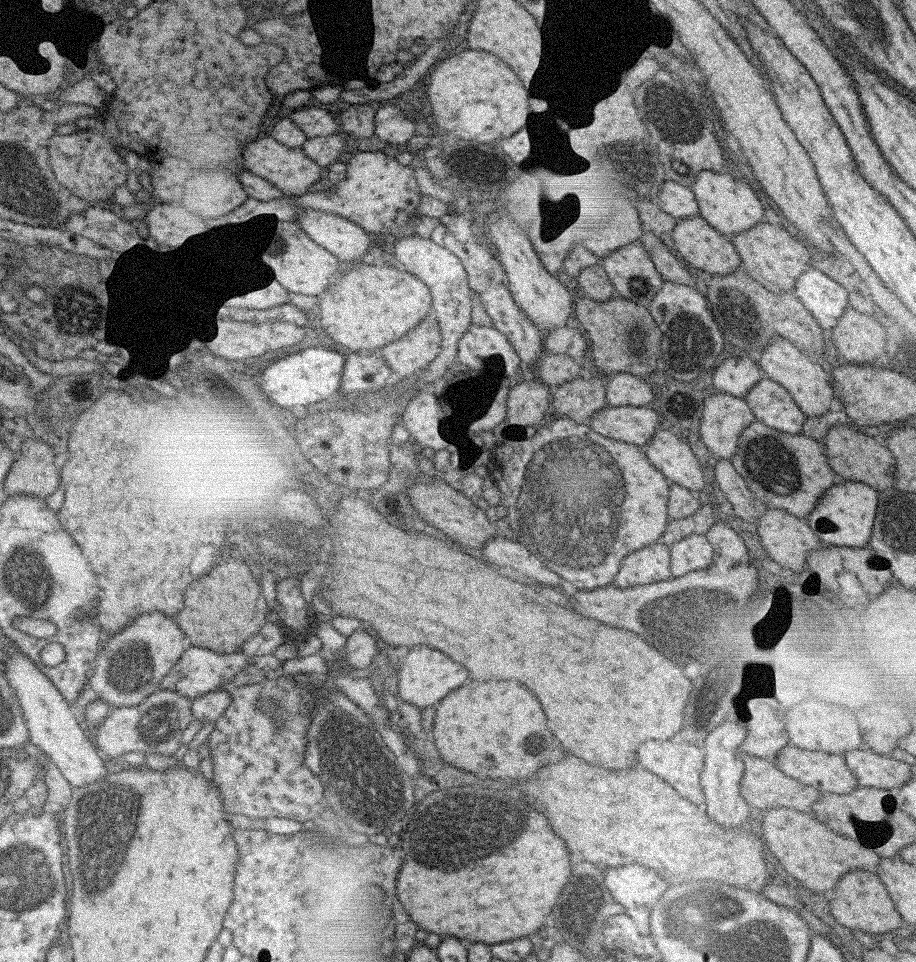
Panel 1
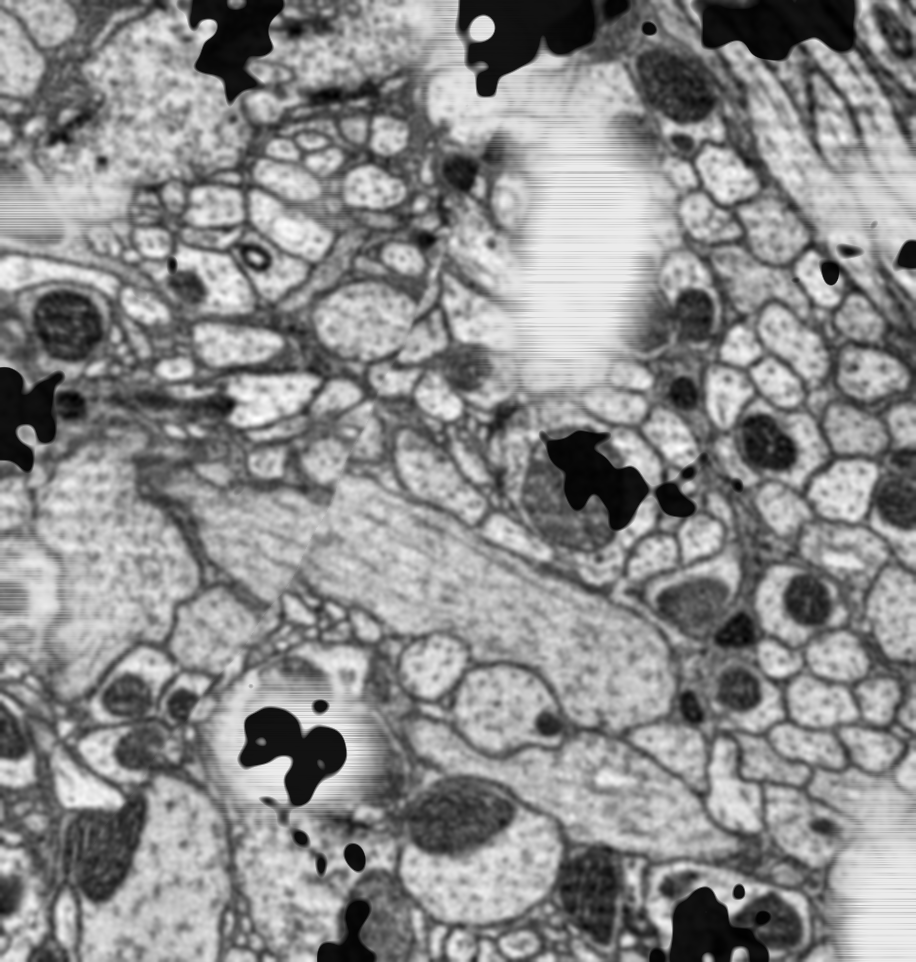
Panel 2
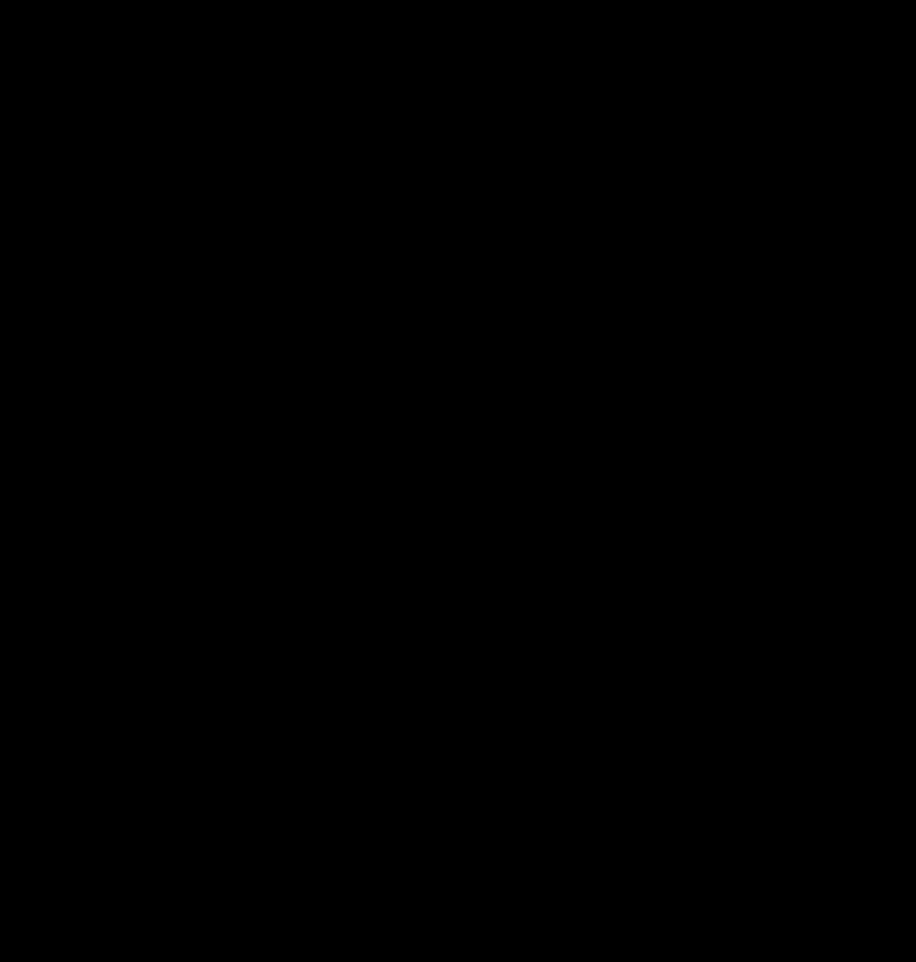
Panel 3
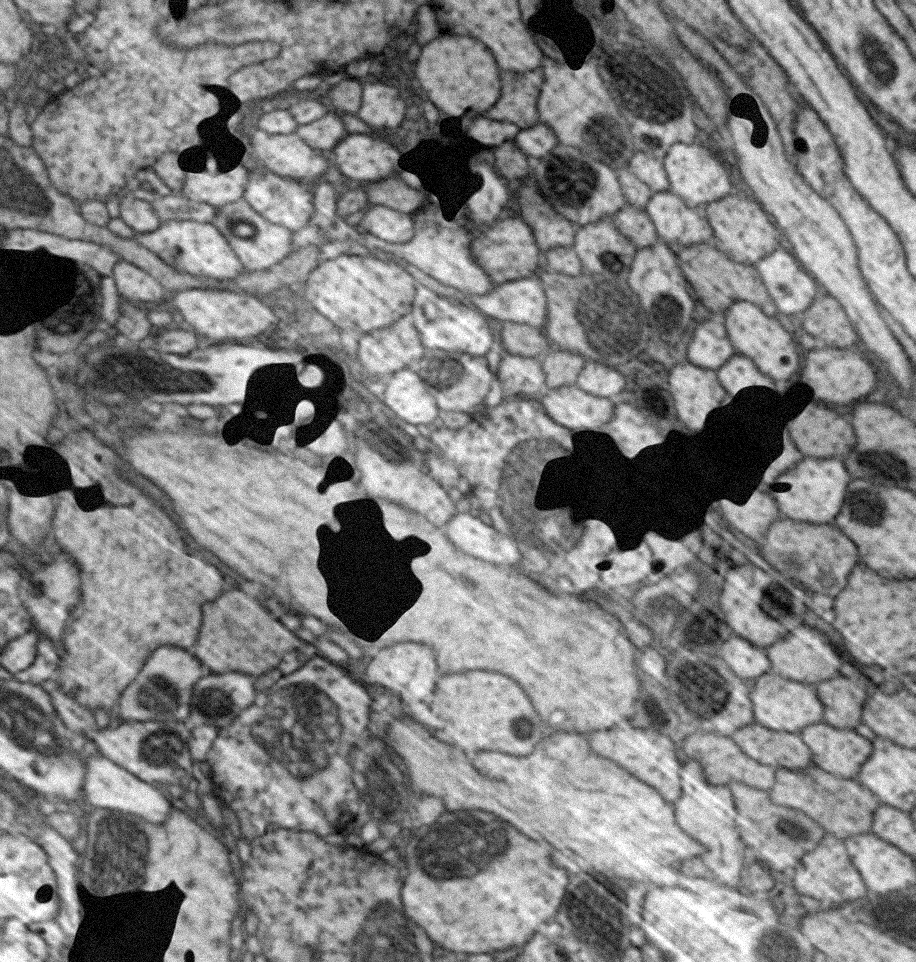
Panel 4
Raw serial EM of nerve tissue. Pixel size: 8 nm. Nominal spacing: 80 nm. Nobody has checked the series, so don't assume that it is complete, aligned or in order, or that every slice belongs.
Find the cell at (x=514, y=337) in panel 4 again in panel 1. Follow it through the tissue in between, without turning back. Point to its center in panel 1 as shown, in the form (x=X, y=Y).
(x=555, y=370)

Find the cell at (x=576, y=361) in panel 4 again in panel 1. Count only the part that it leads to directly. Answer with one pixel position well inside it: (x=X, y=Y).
(x=578, y=399)

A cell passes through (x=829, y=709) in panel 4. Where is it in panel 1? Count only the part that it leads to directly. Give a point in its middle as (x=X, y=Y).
(x=882, y=723)

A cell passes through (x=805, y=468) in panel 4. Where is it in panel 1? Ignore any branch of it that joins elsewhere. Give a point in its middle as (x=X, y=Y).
(x=845, y=517)

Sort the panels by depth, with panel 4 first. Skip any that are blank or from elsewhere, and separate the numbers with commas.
4, 2, 1

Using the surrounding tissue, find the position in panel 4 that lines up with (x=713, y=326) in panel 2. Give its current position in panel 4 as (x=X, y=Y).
(x=686, y=331)

